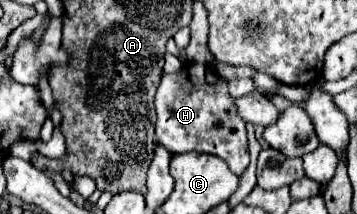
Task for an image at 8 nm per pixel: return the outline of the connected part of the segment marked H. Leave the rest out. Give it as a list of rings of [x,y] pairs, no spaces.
[[[183,64],[181,72],[169,76],[163,74],[155,96],[155,134],[157,142],[163,144],[171,154],[183,152],[205,152],[215,154],[227,162],[233,174],[241,176],[249,166],[247,132],[245,122],[233,108],[233,98],[227,92],[223,78],[215,74],[211,66]]]

